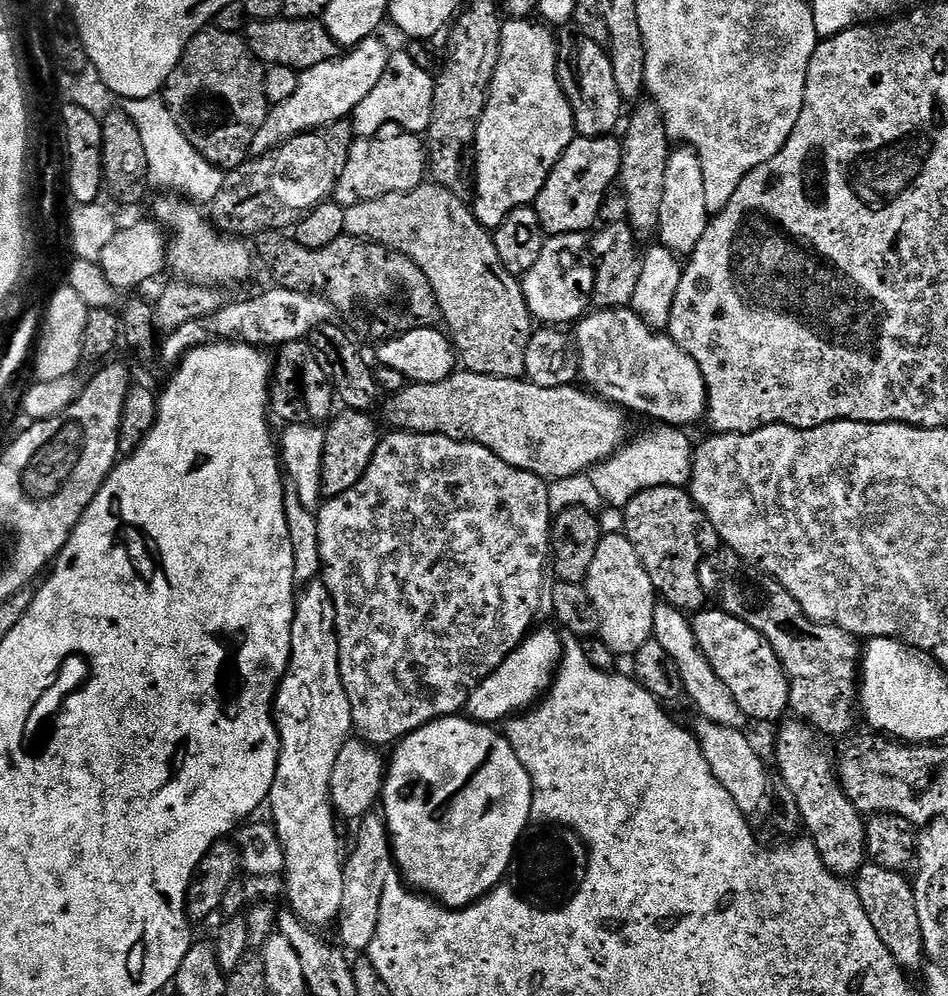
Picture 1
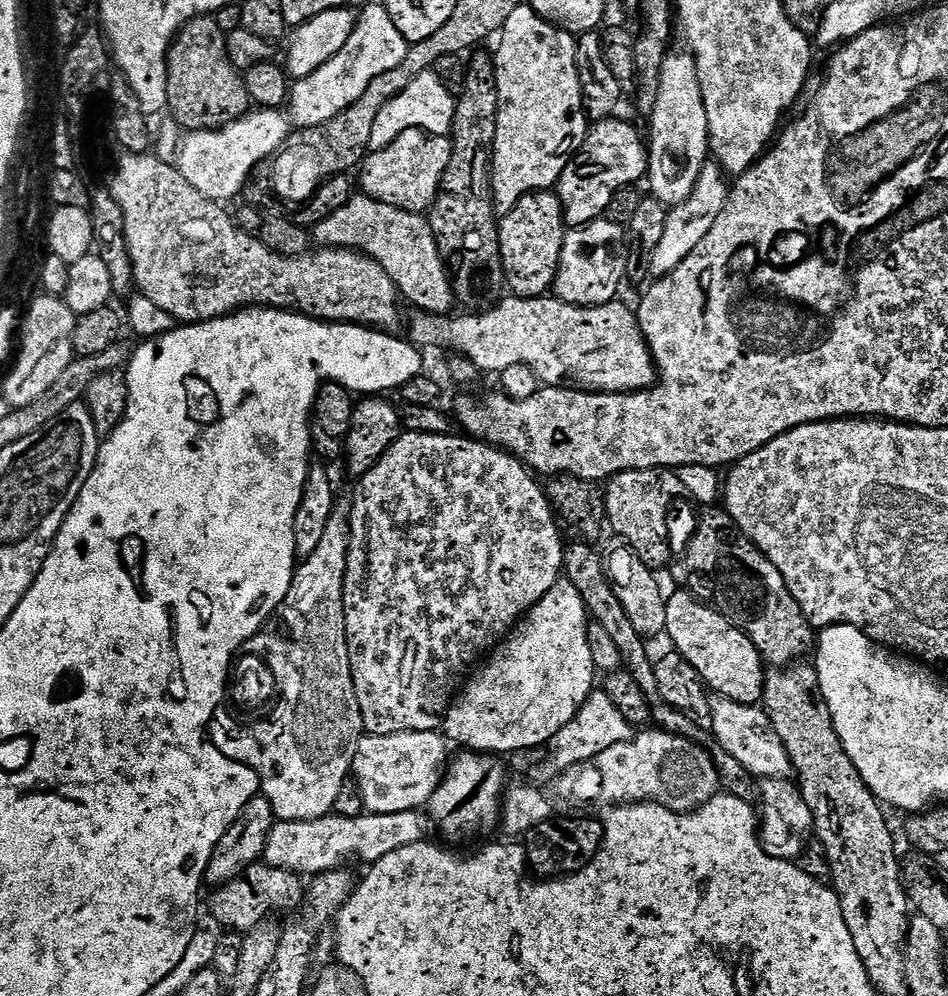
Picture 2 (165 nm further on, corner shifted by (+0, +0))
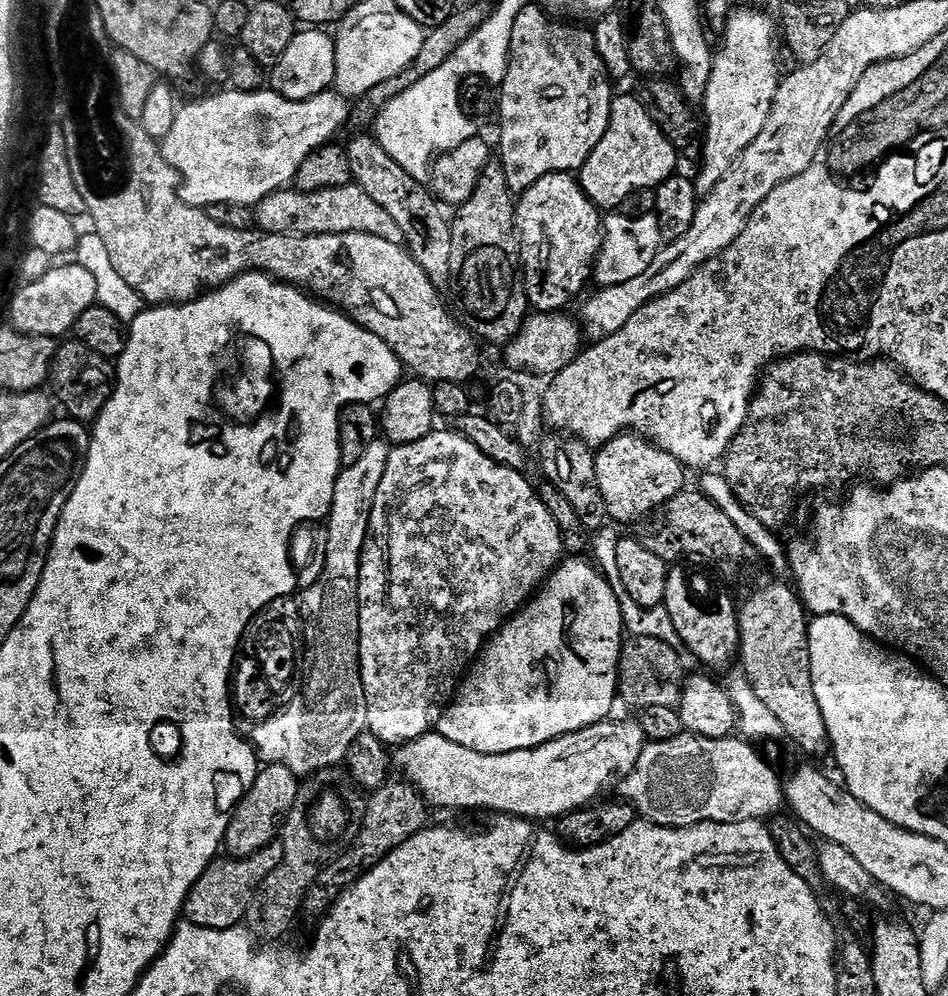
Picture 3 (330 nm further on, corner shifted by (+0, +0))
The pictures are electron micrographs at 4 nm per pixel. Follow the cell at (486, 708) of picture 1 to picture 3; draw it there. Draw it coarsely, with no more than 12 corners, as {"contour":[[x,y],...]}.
{"contour":[[565,559],[484,645],[440,736],[510,754],[613,715],[626,631]]}

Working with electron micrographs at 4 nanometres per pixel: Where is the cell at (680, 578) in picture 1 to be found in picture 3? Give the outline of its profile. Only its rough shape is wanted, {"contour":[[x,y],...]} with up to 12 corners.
{"contour":[[642,436],[599,445],[596,481],[617,525],[685,491],[686,469]]}

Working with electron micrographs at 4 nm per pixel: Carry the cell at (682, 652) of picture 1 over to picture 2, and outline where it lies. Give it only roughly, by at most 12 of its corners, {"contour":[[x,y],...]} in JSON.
{"contour":[[713,695],[716,743],[753,777],[793,775],[763,707]]}

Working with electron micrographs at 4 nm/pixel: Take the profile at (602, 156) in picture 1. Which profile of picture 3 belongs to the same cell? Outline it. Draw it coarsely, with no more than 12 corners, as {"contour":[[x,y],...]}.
{"contour":[[617,95],[580,167],[601,210],[677,171],[678,151],[643,99]]}

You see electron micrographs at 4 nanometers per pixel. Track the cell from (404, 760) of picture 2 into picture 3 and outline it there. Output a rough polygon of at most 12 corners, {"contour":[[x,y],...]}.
{"contour":[[609,718],[478,754],[433,730],[394,764],[433,809],[555,821],[634,770],[639,723]]}

